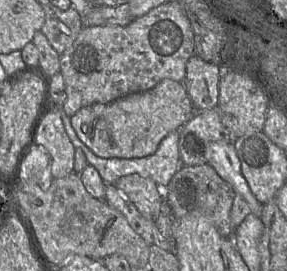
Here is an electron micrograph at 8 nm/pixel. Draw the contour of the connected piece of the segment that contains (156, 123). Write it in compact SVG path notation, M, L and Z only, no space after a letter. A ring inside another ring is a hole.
M164 79L150 90L132 93L110 103L82 107L70 117L70 122L80 141L96 156L133 159L154 154L161 141L170 132L179 130L194 113L194 107L184 84L171 79Z

